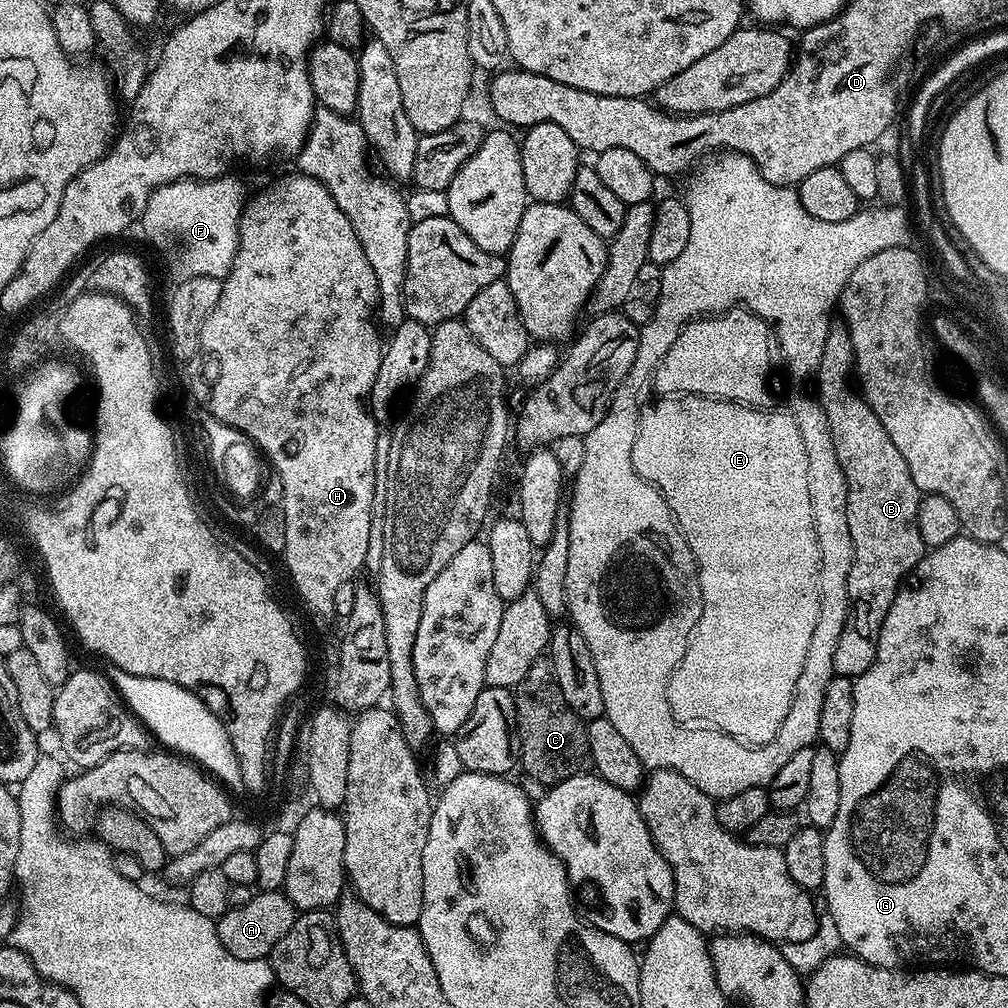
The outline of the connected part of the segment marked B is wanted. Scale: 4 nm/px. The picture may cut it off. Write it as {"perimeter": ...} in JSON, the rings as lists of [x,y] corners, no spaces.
{"perimeter":[[[833,323],[826,340],[826,350],[823,351],[820,371],[816,373],[814,380],[815,383],[820,383],[818,399],[830,422],[834,450],[838,450],[838,462],[842,466],[842,474],[846,474],[848,487],[846,522],[850,522],[850,538],[854,542],[856,560],[852,563],[848,579],[848,617],[846,626],[842,626],[842,638],[838,638],[838,650],[834,650],[834,670],[837,676],[853,678],[870,670],[878,650],[878,634],[882,630],[882,622],[886,622],[886,614],[896,593],[900,591],[906,577],[916,569],[926,551],[922,534],[918,534],[921,490],[914,478],[910,478],[910,466],[906,466],[906,458],[902,458],[902,454],[898,454],[898,446],[890,442],[886,426],[882,426],[878,414],[874,414],[872,407],[854,387],[852,379],[855,362],[852,335],[843,323]]]}

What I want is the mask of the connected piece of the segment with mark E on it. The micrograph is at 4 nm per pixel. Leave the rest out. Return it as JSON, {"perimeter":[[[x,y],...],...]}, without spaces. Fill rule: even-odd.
{"perimeter":[[[660,396],[649,408],[645,407],[641,411],[638,434],[634,438],[632,451],[634,470],[663,494],[672,511],[672,519],[686,538],[696,559],[696,568],[700,572],[702,614],[694,626],[692,637],[688,640],[682,662],[678,662],[668,679],[668,701],[672,717],[685,726],[715,728],[717,732],[732,736],[741,742],[772,740],[774,734],[778,734],[784,721],[784,713],[790,710],[798,674],[802,674],[802,662],[806,662],[806,649],[814,635],[814,626],[818,626],[820,551],[818,538],[814,534],[806,446],[802,442],[798,422],[792,417],[791,411],[772,411],[749,408],[748,405],[736,404],[733,400],[715,400],[713,396]],[[748,712],[764,712],[760,716],[760,724],[748,724]]]}

